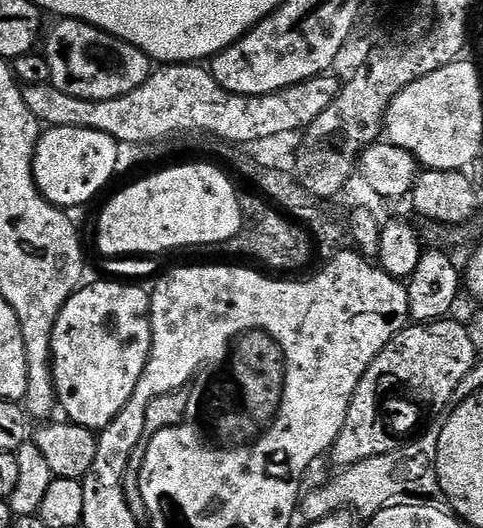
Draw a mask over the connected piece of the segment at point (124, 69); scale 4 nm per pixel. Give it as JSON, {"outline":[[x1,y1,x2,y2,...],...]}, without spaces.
{"outline":[[63,19,56,23,59,24,52,29,50,36,45,39,45,51,53,51,53,47,55,47,55,51,59,53,61,37,63,37,63,43,77,45,77,47,71,47,71,51,73,51,71,57,55,55,55,59,61,59,65,63,67,71,71,71,73,77,77,77,77,81,75,79,73,81,59,81,59,84,55,86,57,89,61,89,61,92,69,94,70,97,91,99,97,102,109,101,111,98,119,98,123,94,132,93,152,75,153,60,141,48,133,46,129,41,118,39,116,35,111,35,108,31,103,31,91,23,82,23,79,19]]}

